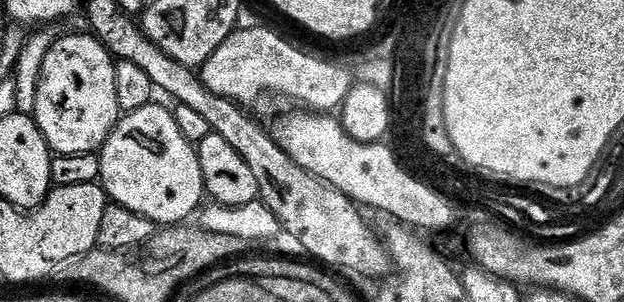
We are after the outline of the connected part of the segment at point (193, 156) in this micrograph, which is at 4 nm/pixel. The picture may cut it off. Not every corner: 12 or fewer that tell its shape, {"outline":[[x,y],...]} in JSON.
{"outline":[[155,101],[99,154],[116,206],[154,225],[206,198],[197,147]]}

